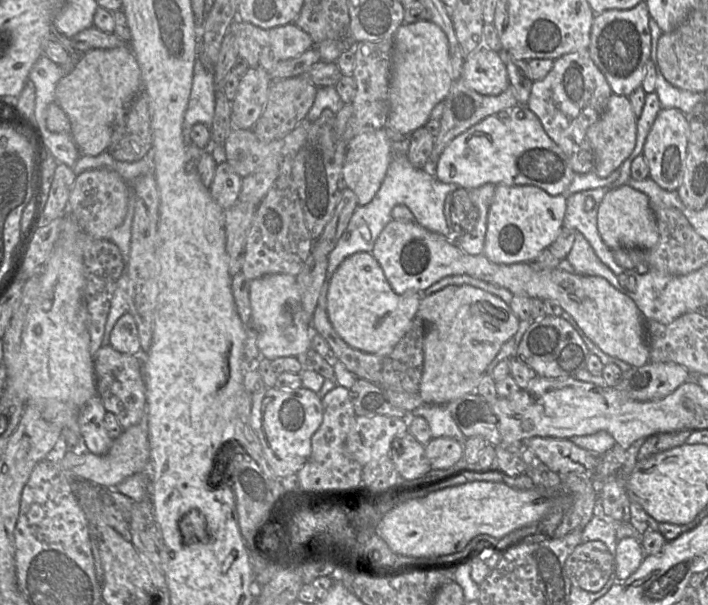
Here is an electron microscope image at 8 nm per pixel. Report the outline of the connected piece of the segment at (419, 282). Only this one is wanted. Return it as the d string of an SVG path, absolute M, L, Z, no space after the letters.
M395 219L384 227L371 254L379 262L386 279L397 294L408 291L422 294L445 276L466 274L506 288L513 294L556 301L605 354L618 358L632 367L641 367L650 362L643 314L629 296L603 277L582 275L559 267L536 270L528 262L493 263L483 253L467 254L444 235L429 231L417 222Z

